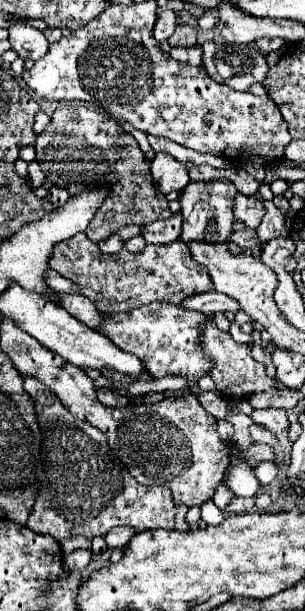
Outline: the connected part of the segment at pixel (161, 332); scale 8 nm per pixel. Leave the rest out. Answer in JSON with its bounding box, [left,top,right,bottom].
[102,301,214,379]

